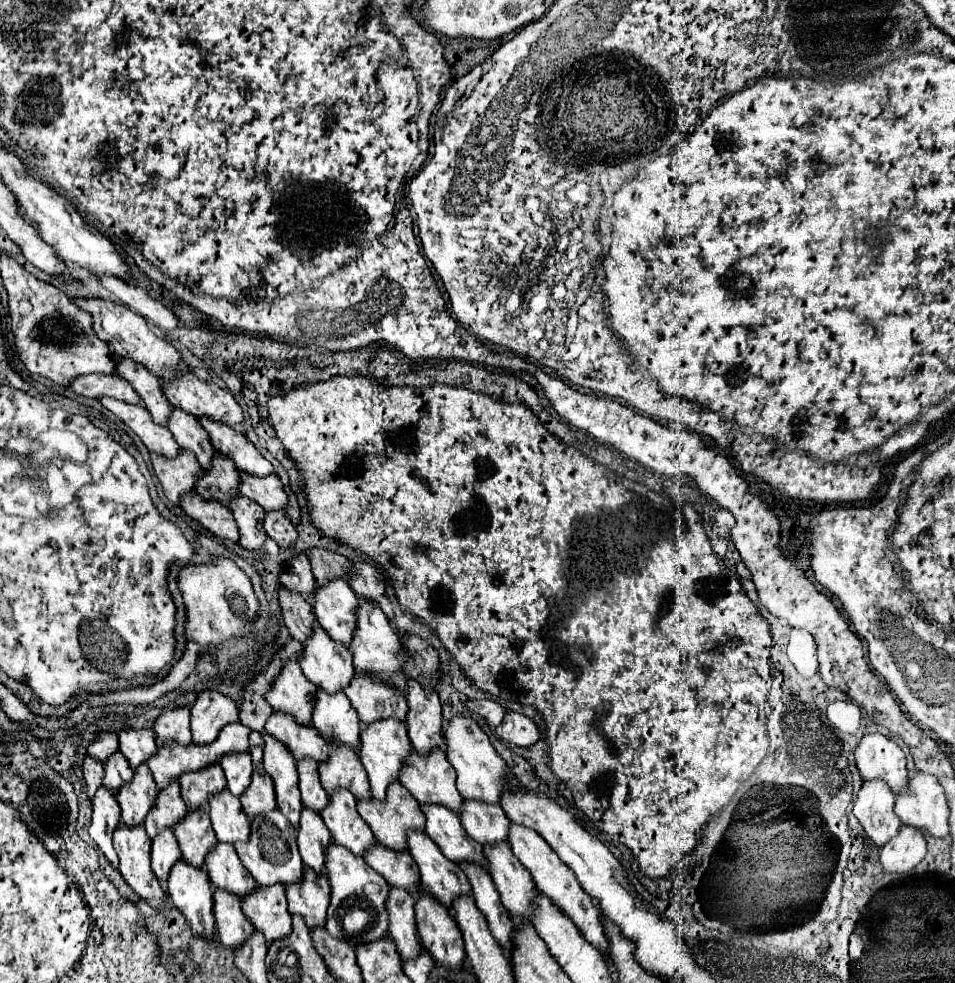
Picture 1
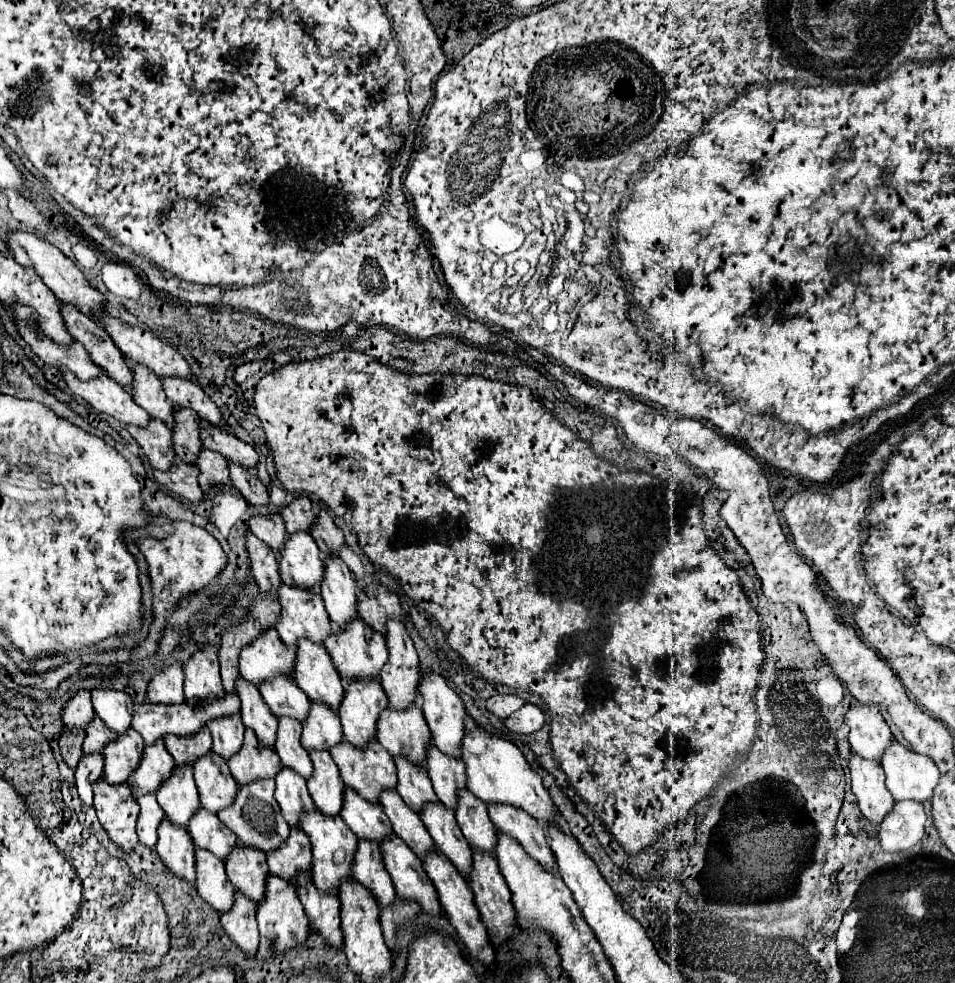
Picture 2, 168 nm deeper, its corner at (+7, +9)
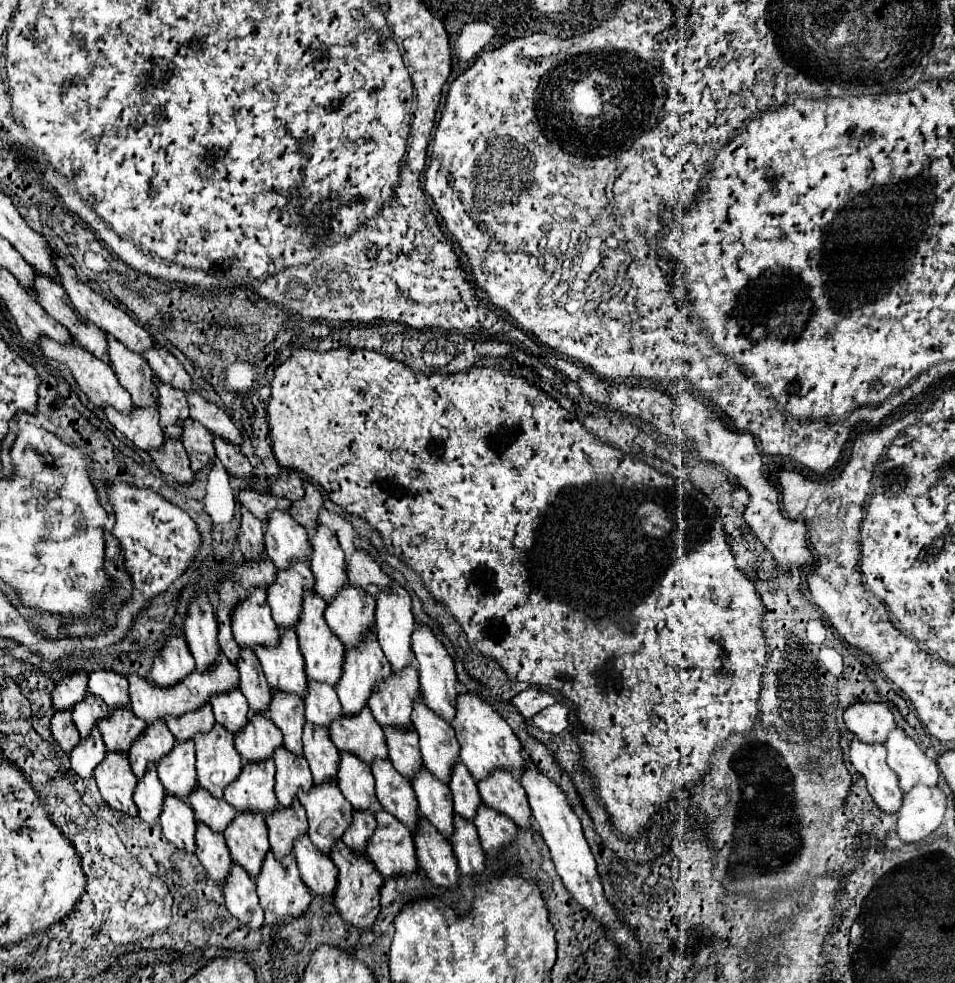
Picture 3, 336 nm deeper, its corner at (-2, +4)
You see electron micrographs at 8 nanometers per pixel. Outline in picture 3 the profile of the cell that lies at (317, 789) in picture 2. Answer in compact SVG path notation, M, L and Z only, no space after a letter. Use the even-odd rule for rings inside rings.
M307 725L303 729L303 747L305 747L305 759L311 767L315 785L323 783L337 783L339 773L339 751L329 741L329 733L323 733L317 725Z

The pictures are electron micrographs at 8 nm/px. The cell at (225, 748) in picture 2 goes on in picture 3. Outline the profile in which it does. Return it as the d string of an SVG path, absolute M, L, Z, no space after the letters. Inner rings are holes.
M241 691L223 693L223 697L215 697L215 701L211 701L211 707L215 713L215 721L233 735L245 729L245 725L251 721L249 705Z

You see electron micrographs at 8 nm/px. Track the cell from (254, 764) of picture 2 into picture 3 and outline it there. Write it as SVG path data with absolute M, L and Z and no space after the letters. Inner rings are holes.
M251 715L251 723L239 737L235 737L235 749L249 763L263 763L273 759L275 751L283 747L283 737L275 725L265 717Z

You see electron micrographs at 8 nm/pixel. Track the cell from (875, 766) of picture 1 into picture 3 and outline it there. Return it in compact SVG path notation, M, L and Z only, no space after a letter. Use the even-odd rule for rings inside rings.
M861 703L851 705L845 715L847 729L863 743L875 745L885 743L889 733L895 729L893 713L885 703Z

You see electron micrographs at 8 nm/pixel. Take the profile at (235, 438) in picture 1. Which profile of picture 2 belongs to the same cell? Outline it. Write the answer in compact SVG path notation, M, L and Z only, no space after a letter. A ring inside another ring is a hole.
M170 376L162 380L162 388L166 392L166 398L172 404L188 406L198 412L200 418L212 422L214 426L222 426L222 416L218 406L206 396L206 392L192 380L182 380L178 376Z

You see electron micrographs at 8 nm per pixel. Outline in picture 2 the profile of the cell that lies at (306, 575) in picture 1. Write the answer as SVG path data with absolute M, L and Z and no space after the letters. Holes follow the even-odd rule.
M268 514L268 516L254 516L248 520L248 528L262 538L272 550L278 552L278 548L282 548L284 538L286 538L286 528L284 528L284 520L280 514Z

